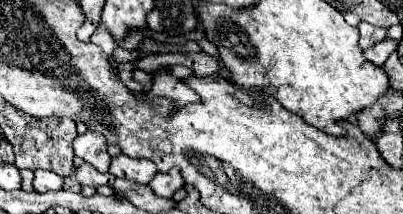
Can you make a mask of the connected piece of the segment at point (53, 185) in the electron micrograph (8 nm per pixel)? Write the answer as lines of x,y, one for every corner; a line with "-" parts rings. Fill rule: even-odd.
37,169
35,171
35,191
39,193
45,193
45,191
61,191
63,189
63,177
53,173
53,171
43,171
43,169

